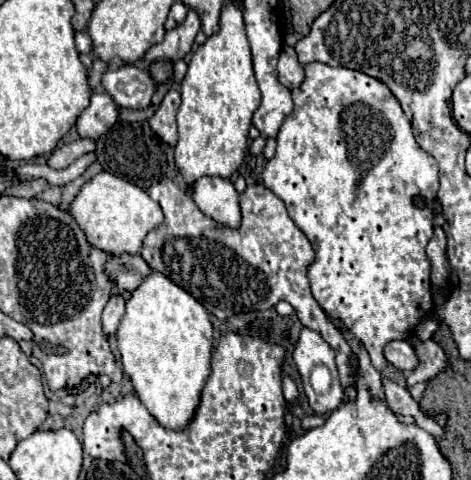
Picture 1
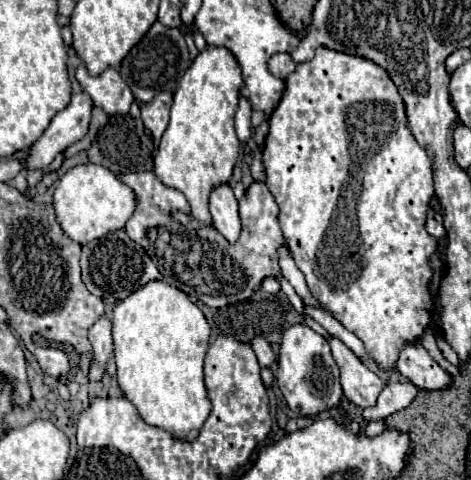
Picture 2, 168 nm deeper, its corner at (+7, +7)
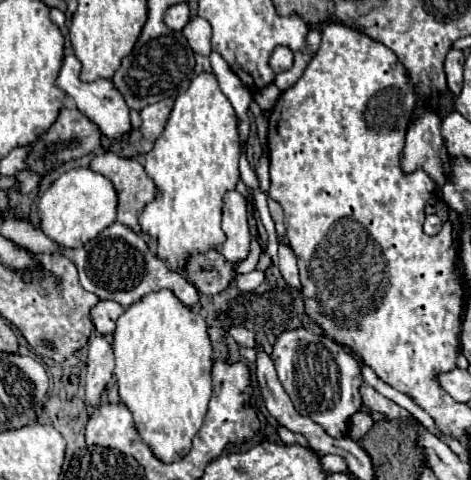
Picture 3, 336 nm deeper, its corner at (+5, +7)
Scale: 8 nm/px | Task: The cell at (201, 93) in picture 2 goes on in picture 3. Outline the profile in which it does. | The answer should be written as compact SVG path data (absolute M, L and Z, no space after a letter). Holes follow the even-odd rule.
M200 73L198 77L192 79L190 87L176 99L172 113L168 117L166 129L154 141L152 151L146 153L144 157L144 171L154 181L158 189L158 197L154 197L150 203L144 205L142 213L138 215L138 223L140 223L142 235L148 239L148 243L156 251L156 257L164 261L170 271L184 273L186 261L194 253L208 253L210 249L218 249L226 241L226 235L220 227L222 201L224 201L224 193L236 189L236 183L240 179L238 141L240 141L238 123L236 123L236 113L230 101L220 91L214 73Z

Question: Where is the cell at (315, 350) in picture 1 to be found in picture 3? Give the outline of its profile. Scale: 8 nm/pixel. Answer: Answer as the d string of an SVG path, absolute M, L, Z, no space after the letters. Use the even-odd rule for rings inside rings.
M292 329L278 335L272 347L272 361L284 391L294 403L294 409L322 425L330 437L344 437L348 433L350 417L362 409L362 397L358 391L362 385L362 373L356 359L320 333Z

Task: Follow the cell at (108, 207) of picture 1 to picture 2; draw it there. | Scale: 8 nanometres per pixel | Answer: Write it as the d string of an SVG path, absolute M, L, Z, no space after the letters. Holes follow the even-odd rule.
M86 163L76 165L62 175L54 191L54 209L62 231L80 245L86 245L94 239L106 237L108 233L124 229L128 217L132 217L132 213L136 211L136 193L132 193L128 185L114 177L110 169Z

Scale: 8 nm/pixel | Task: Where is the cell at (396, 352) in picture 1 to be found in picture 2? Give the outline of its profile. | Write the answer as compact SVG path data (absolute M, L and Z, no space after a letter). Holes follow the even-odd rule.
M418 341L408 343L400 349L396 369L420 389L444 389L450 385L450 375L430 357L430 353Z

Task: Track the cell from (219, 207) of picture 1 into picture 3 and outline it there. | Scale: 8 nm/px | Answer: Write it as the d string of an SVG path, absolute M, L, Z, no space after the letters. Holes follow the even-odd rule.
M228 191L224 197L222 229L226 233L226 243L220 247L220 253L232 265L242 263L250 253L250 227L246 199L238 191Z

